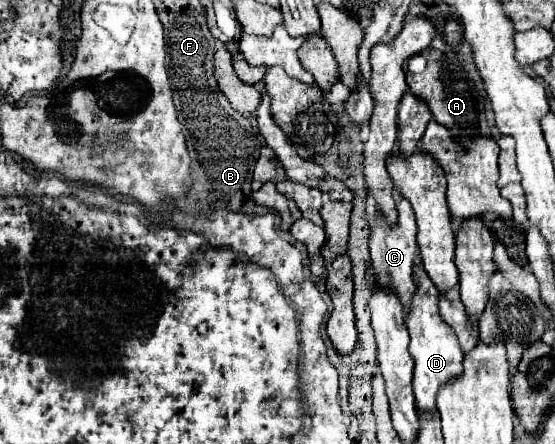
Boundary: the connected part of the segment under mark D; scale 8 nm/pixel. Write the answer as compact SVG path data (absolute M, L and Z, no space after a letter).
M417 255L417 295L413 297L413 311L409 311L405 323L411 335L409 353L415 361L415 373L413 373L413 391L417 409L429 415L435 415L435 397L437 391L459 379L463 373L463 353L459 349L457 337L453 335L453 329L437 315L437 287L433 287L431 279L421 271L421 257Z

